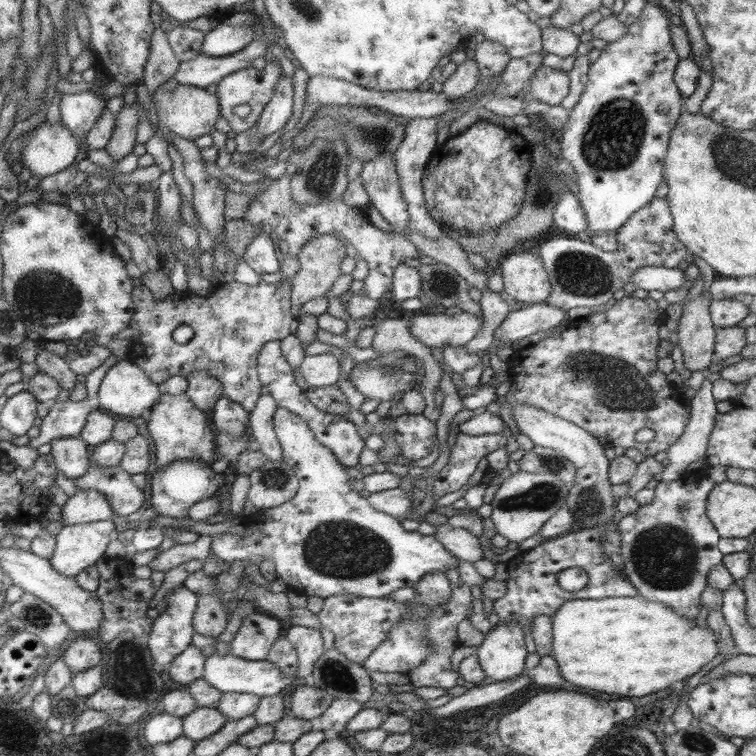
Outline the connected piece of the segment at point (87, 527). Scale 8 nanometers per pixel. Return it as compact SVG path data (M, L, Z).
M111 518L105 521L63 526L59 533L54 536L56 540L55 550L48 558L48 562L51 562L55 572L63 574L63 576L74 577L79 570L94 565L95 561L101 558L107 543L113 536L115 536L115 530Z

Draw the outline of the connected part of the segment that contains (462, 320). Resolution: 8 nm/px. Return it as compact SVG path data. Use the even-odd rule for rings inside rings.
M457 310L441 314L420 311L408 316L413 337L429 347L429 350L445 345L465 346L473 336L480 334L484 320L482 316Z

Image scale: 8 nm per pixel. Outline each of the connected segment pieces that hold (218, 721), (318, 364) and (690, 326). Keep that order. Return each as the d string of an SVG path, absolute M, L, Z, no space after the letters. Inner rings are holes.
M197 706L181 720L182 736L197 743L217 732L228 719L215 708Z
M329 353L305 355L299 365L301 377L309 387L336 384L340 359Z
M700 294L683 305L678 320L677 340L682 352L682 364L691 373L709 366L713 356L715 331L708 307L711 301Z

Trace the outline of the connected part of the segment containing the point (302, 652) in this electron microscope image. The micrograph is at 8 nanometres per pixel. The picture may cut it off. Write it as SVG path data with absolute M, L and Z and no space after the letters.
M290 625L284 638L295 649L299 678L301 679L311 674L315 658L321 656L321 652L323 652L323 642L321 641L319 631L315 630L315 628L307 628L306 626Z

